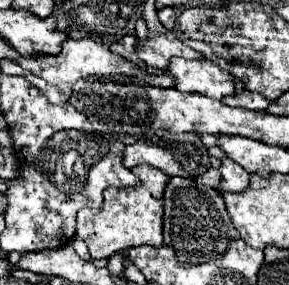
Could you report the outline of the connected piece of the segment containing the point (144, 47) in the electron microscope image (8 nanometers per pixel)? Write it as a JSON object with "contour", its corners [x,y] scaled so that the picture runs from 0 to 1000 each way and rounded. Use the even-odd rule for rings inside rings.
{"contour":[[[519,112],[519,126],[505,140],[478,140],[471,189],[512,232],[533,232],[533,239],[554,239],[554,246],[574,246],[574,225],[588,218],[595,196],[699,204],[699,189],[685,189],[678,175],[644,161],[616,133],[616,119],[602,119],[602,112],[567,112],[567,119]]]}

